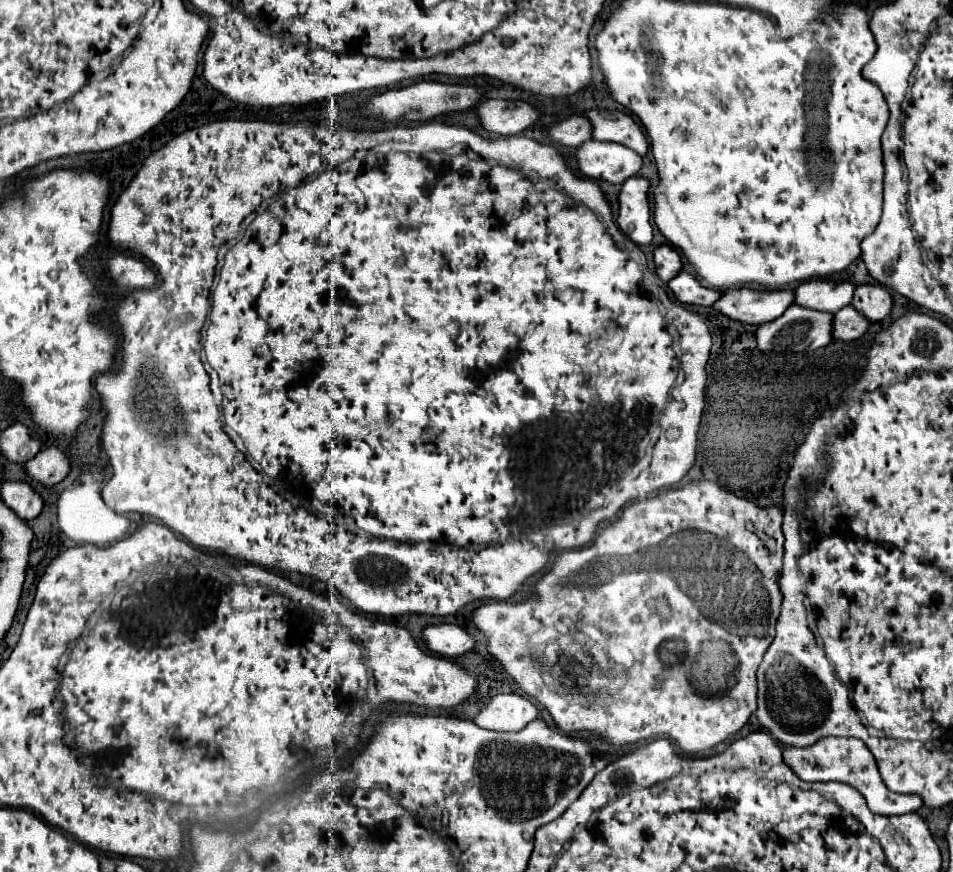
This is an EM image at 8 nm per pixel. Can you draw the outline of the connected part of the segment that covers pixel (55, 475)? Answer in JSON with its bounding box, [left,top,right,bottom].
[24,447,70,487]

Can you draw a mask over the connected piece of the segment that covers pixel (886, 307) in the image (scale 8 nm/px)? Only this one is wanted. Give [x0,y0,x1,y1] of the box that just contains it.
[852,283,892,323]

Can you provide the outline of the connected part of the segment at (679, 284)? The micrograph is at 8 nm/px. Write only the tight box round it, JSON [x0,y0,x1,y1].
[668,271,722,307]

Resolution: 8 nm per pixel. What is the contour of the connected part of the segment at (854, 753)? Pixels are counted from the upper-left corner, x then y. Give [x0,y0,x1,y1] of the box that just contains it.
[784,737,922,815]

